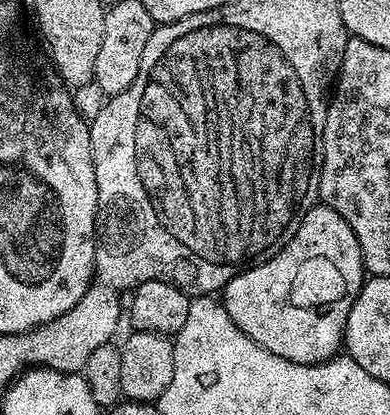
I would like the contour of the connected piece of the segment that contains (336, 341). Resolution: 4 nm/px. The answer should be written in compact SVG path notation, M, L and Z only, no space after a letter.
M315 205L303 217L299 229L295 229L295 237L283 245L275 257L263 261L254 267L239 272L223 288L226 315L251 337L263 349L296 363L323 363L334 358L342 350L345 338L345 322L351 313L351 305L361 291L367 272L361 256L361 246L351 233L351 225L335 213L335 209L324 205Z

